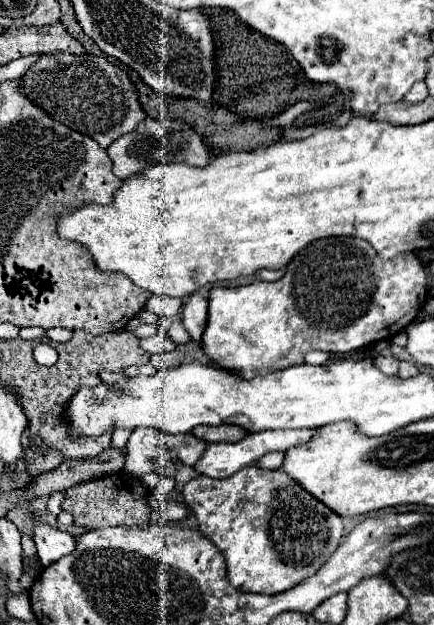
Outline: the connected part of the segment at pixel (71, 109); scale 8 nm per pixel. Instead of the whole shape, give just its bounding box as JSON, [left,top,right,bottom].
[22,55,146,149]

